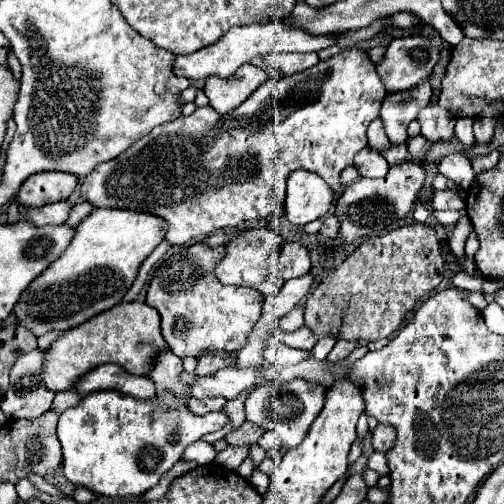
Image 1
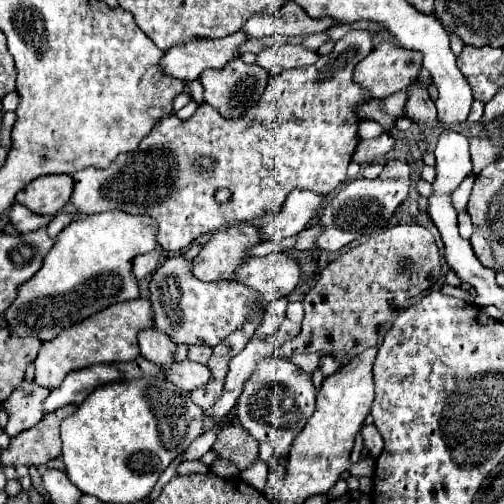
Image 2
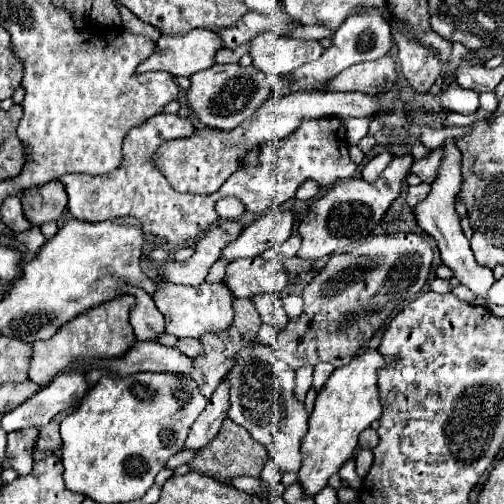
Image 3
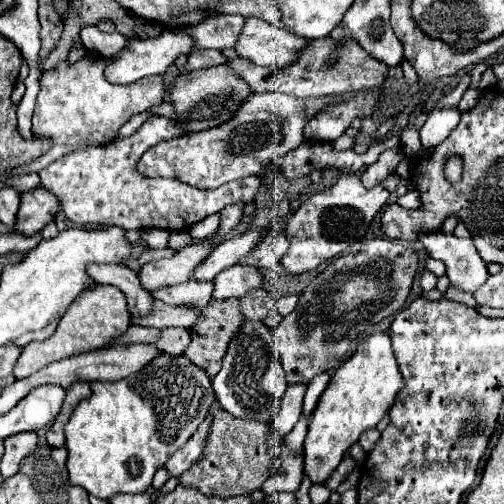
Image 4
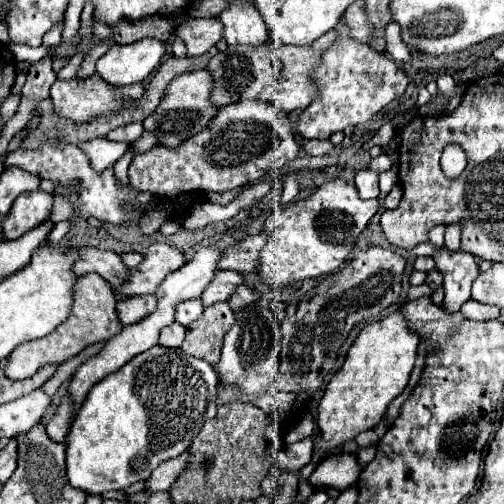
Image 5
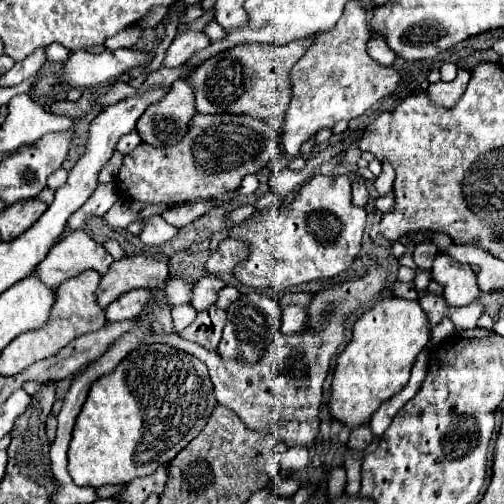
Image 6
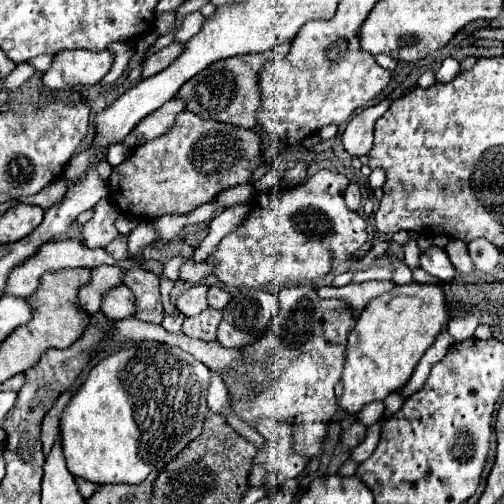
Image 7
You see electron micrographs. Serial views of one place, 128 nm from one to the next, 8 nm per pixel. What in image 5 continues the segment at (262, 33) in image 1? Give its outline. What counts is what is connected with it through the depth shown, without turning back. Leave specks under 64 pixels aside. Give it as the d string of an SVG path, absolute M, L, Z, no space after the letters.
M144 38L134 44L114 44L96 60L96 74L114 86L136 84L146 80L158 68L166 48L158 40Z

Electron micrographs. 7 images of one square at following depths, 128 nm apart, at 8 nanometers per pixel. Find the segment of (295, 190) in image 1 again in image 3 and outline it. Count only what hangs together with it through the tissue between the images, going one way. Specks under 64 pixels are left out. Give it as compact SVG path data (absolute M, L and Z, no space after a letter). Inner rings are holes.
M306 180L306 184L302 184L302 188L296 192L296 198L304 200L304 198L314 198L318 194L320 186L314 180ZM272 210L264 218L258 218L256 222L246 226L242 234L222 250L220 260L234 262L240 258L254 258L262 254L266 248L280 246L292 234L292 226L294 226L292 212Z

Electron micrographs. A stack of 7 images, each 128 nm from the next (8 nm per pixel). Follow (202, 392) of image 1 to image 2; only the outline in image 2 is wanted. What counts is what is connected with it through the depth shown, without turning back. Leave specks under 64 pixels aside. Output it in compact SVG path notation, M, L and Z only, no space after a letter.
M182 360L182 362L172 362L168 366L160 366L164 376L178 386L180 390L192 392L194 388L204 386L210 380L210 370L204 364L192 362L192 360Z

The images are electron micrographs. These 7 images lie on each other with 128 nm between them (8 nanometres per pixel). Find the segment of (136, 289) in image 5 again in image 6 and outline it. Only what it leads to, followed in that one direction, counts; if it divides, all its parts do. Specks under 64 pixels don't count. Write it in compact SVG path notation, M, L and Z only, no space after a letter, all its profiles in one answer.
M132 256L116 260L100 278L100 286L96 290L96 304L100 308L106 308L120 294L134 288L148 288L148 280L166 280L168 274L168 264L156 258Z

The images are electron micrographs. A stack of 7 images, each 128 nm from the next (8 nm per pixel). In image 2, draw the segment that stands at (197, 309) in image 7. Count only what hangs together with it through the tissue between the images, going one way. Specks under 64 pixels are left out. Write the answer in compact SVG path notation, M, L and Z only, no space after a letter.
M274 252L262 258L248 258L236 270L236 282L258 292L264 306L290 294L300 280L298 260L286 256L284 252Z

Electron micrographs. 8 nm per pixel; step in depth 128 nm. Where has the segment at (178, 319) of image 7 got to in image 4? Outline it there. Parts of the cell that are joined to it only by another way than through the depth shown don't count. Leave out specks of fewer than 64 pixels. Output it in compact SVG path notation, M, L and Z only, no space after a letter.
M184 282L178 286L160 288L152 296L170 306L188 306L200 310L210 302L212 292L213 282Z

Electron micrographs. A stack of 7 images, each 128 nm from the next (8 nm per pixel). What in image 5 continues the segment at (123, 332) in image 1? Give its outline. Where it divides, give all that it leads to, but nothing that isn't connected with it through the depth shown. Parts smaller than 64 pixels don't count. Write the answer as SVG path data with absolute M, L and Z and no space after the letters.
M86 274L80 276L74 284L74 304L70 310L70 316L66 322L62 322L50 336L30 340L26 344L20 344L8 358L6 358L6 376L12 380L22 380L32 376L40 366L44 364L60 364L82 352L86 346L94 342L102 342L112 338L116 332L120 332L122 324L116 316L116 298L112 294L112 286L102 280L102 276Z

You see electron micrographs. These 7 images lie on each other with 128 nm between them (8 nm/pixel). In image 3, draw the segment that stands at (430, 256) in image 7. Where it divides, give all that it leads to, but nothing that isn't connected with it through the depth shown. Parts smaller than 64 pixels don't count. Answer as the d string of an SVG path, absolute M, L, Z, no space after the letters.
M448 138L444 144L444 158L442 158L442 164L438 168L438 178L432 182L432 190L430 194L426 196L426 200L418 202L414 206L414 216L416 216L416 224L422 228L422 232L426 232L428 236L432 236L438 244L438 250L440 250L440 258L442 262L454 272L454 276L458 278L460 284L468 286L476 296L482 296L486 298L486 292L488 288L492 286L494 282L494 276L492 276L492 270L486 268L486 266L480 266L470 250L470 240L462 234L462 228L460 228L460 220L456 216L456 210L454 210L454 202L456 202L456 194L460 190L460 184L462 184L462 174L460 174L460 150L454 146L454 140Z

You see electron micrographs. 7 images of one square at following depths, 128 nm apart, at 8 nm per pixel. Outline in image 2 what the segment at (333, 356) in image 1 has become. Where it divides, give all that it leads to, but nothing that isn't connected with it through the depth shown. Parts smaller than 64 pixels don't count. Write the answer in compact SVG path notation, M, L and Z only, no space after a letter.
M322 356L320 360L320 370L322 370L322 376L330 376L332 372L336 372L340 368L340 362L338 360L332 360L332 356Z

